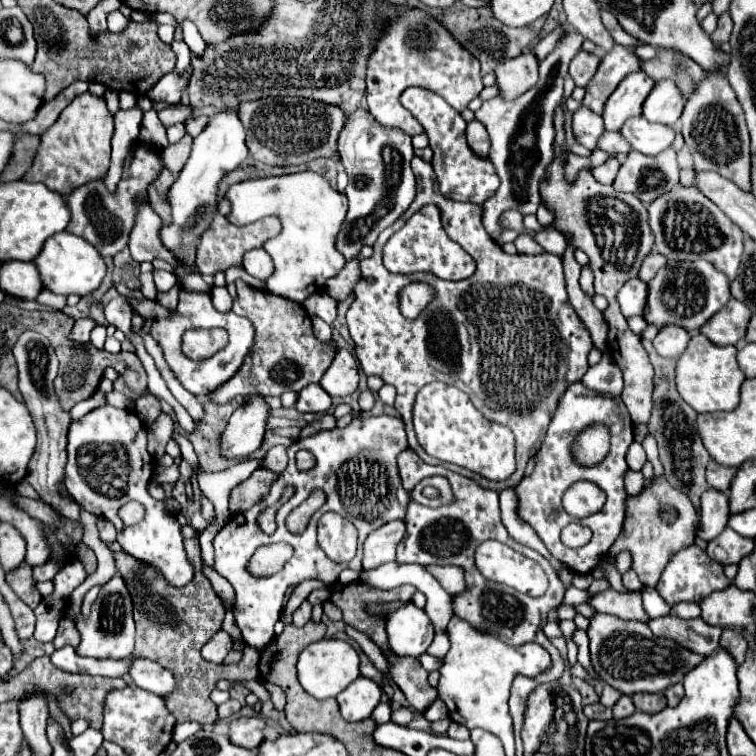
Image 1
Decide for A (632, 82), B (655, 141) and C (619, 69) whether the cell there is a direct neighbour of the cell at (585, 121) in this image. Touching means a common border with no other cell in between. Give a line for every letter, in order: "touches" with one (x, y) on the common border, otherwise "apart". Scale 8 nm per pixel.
A: touches (603, 122)
B: apart
C: touches (591, 110)

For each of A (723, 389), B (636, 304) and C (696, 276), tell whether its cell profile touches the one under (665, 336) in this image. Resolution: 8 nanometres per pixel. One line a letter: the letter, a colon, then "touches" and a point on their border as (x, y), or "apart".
A: touches (686, 345)
B: apart
C: touches (680, 326)

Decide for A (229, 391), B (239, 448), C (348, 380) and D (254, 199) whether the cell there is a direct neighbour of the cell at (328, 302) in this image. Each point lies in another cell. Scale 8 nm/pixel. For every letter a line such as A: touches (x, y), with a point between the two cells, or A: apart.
A: touches (305, 310)
B: apart
C: apart
D: touches (312, 293)

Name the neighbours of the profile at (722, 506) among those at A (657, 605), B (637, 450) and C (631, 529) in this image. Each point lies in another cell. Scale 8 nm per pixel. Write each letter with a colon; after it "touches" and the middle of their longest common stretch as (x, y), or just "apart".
A: apart
B: apart
C: touches (698, 522)

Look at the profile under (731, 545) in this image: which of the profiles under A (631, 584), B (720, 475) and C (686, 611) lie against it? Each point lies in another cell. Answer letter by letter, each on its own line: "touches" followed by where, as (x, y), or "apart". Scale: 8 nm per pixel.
A: apart
B: apart
C: apart

